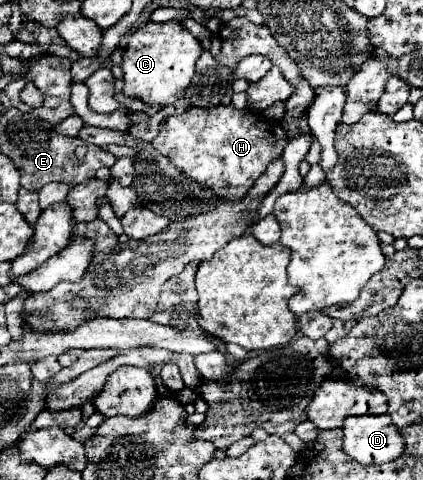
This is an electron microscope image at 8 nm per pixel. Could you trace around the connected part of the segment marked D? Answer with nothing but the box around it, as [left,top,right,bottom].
[343,414,403,464]

